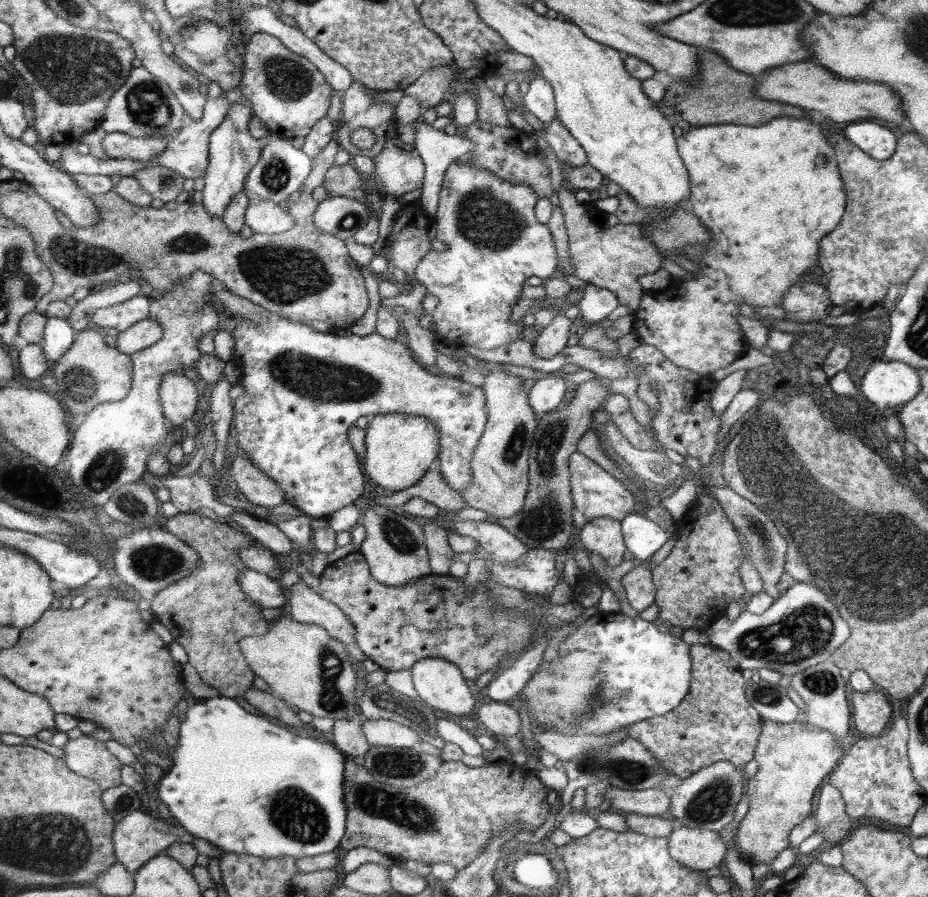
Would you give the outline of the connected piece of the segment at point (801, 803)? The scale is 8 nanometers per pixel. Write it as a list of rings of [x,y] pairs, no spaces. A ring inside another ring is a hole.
[[[801,719],[792,724],[780,724],[780,722],[768,720],[762,722],[760,740],[754,755],[754,760],[758,762],[759,767],[752,779],[748,780],[746,787],[749,810],[745,818],[739,822],[737,834],[734,837],[737,841],[736,849],[740,850],[748,863],[753,865],[766,863],[770,866],[776,855],[790,848],[790,832],[806,818],[812,816],[812,799],[816,788],[822,785],[824,777],[834,770],[842,756],[842,747],[836,744],[832,734],[812,724],[804,724]]]

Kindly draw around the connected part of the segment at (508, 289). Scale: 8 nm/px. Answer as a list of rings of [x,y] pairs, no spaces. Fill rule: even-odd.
[[[460,158],[446,169],[438,208],[431,218],[431,225],[436,228],[435,238],[444,242],[446,249],[436,251],[431,248],[416,267],[412,282],[423,282],[428,293],[434,294],[438,300],[432,314],[433,334],[438,341],[447,340],[454,348],[497,350],[524,340],[526,325],[510,322],[512,307],[521,298],[524,282],[530,276],[545,280],[557,275],[558,257],[548,225],[540,223],[534,214],[538,193],[524,181],[512,183],[464,161],[465,158]]]

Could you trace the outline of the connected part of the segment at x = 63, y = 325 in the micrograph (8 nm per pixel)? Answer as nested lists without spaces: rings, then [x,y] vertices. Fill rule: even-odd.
[[[46,316],[45,332],[41,344],[48,362],[56,361],[72,347],[78,332],[69,326],[66,318]]]

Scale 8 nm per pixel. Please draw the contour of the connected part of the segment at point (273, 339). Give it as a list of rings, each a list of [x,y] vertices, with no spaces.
[[[270,316],[270,319],[263,324],[251,322],[248,318],[237,317],[237,324],[234,331],[231,333],[232,339],[235,341],[233,364],[242,372],[240,375],[239,385],[244,389],[244,394],[236,400],[233,400],[234,408],[234,426],[237,432],[237,446],[244,452],[244,457],[255,463],[264,474],[268,474],[274,482],[286,494],[285,502],[290,502],[292,506],[296,506],[304,515],[313,518],[328,519],[329,516],[340,510],[340,508],[352,504],[358,497],[363,496],[364,492],[364,470],[362,468],[362,460],[359,455],[352,448],[352,443],[348,439],[348,430],[356,424],[356,420],[360,416],[374,417],[377,414],[384,413],[410,413],[412,415],[424,415],[430,421],[434,421],[440,429],[440,450],[438,450],[438,460],[440,465],[440,473],[446,477],[446,482],[452,489],[460,492],[470,483],[472,483],[472,470],[470,470],[470,460],[473,456],[476,443],[480,440],[485,429],[485,422],[487,421],[487,412],[485,409],[485,395],[482,391],[471,388],[470,384],[463,382],[461,378],[450,377],[448,375],[432,374],[429,370],[424,369],[419,363],[416,363],[410,350],[406,345],[400,342],[390,341],[386,338],[381,338],[378,334],[373,333],[369,336],[360,337],[352,334],[351,336],[334,335],[333,332],[322,333],[314,328],[311,328],[307,322],[292,321],[288,318],[280,316]]]

